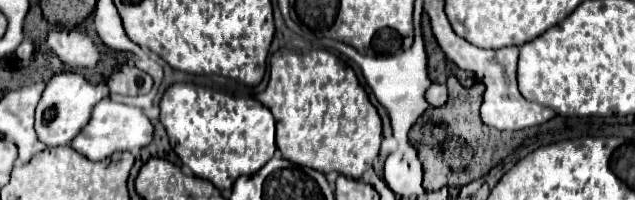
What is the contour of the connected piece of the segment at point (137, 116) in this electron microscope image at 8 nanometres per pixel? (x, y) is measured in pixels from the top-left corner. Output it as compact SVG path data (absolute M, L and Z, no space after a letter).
M108 97L102 99L94 111L92 117L88 121L88 125L76 135L76 139L70 143L70 147L74 151L78 151L80 155L84 155L86 159L92 161L100 161L110 157L116 151L130 151L136 153L142 147L146 147L150 141L154 139L154 127L150 123L150 119L144 115L142 109L138 107L130 107L124 103L114 103Z

